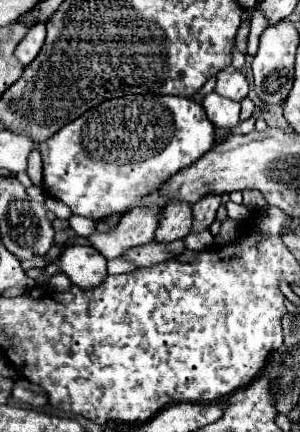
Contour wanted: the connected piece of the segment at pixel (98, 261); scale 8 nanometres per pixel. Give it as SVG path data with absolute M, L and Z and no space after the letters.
M73 245L63 251L63 255L48 265L40 278L35 281L35 286L42 287L49 284L49 279L58 271L63 271L73 285L87 289L99 287L107 277L107 259L97 253L93 247Z

